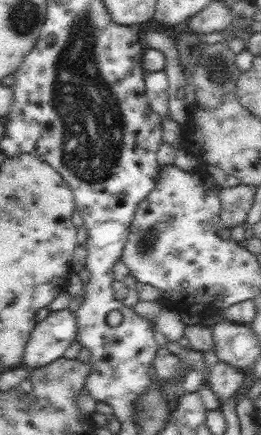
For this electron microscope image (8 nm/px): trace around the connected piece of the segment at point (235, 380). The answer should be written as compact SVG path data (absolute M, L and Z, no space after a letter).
M218 360L215 365L211 365L206 381L222 405L241 389L245 382L245 374L237 366Z

